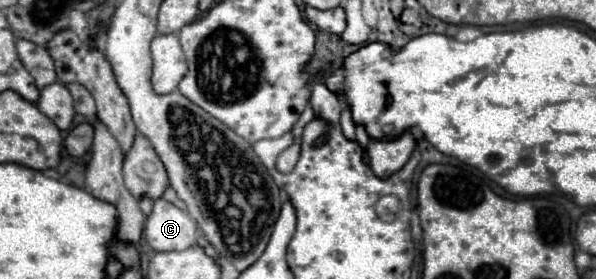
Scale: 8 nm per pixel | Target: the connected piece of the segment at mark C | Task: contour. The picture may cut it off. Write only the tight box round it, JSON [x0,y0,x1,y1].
[145,198,197,252]

